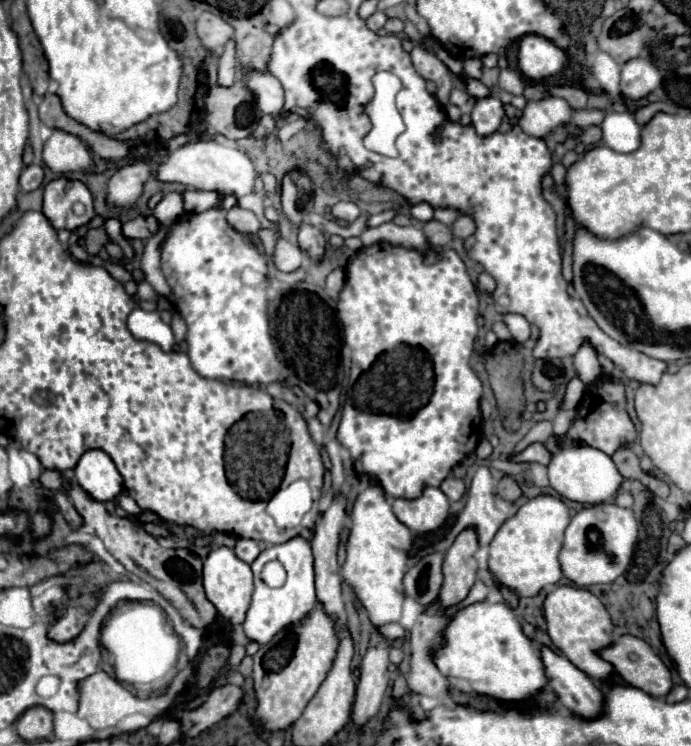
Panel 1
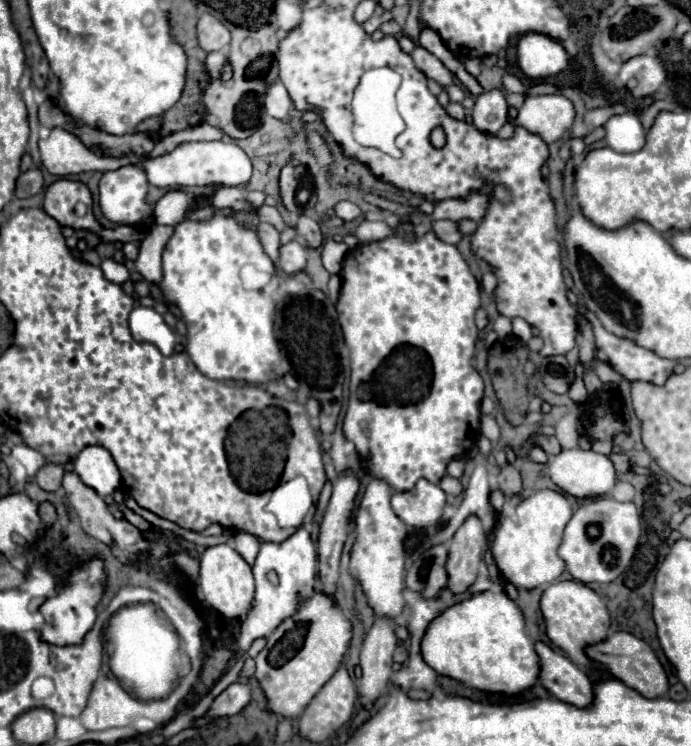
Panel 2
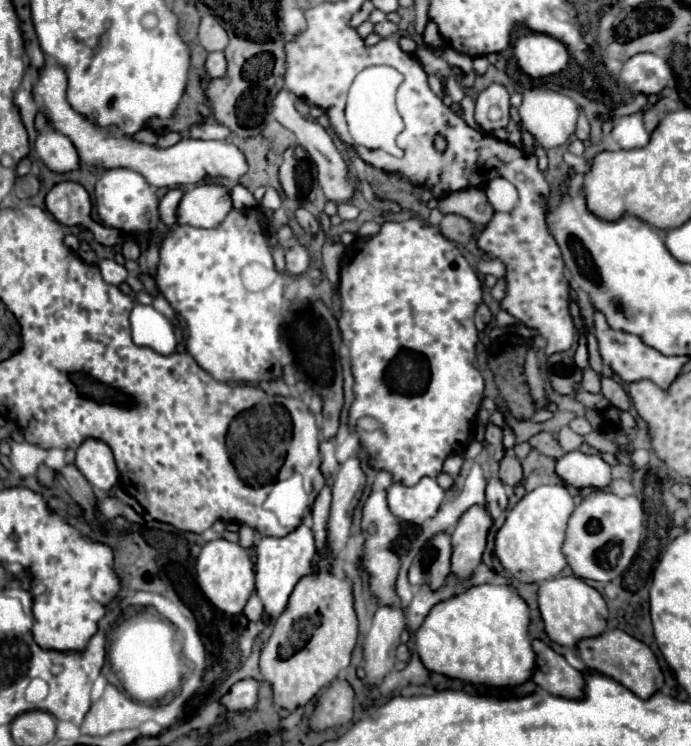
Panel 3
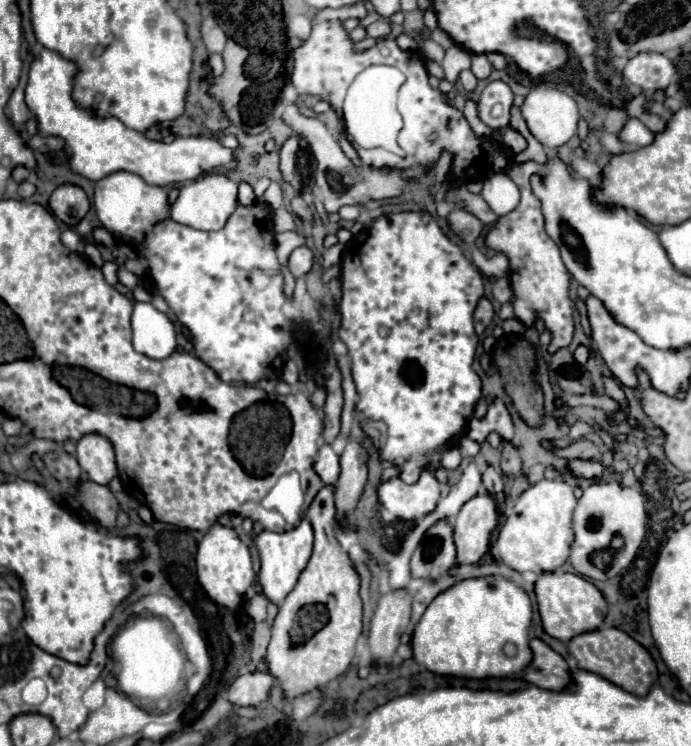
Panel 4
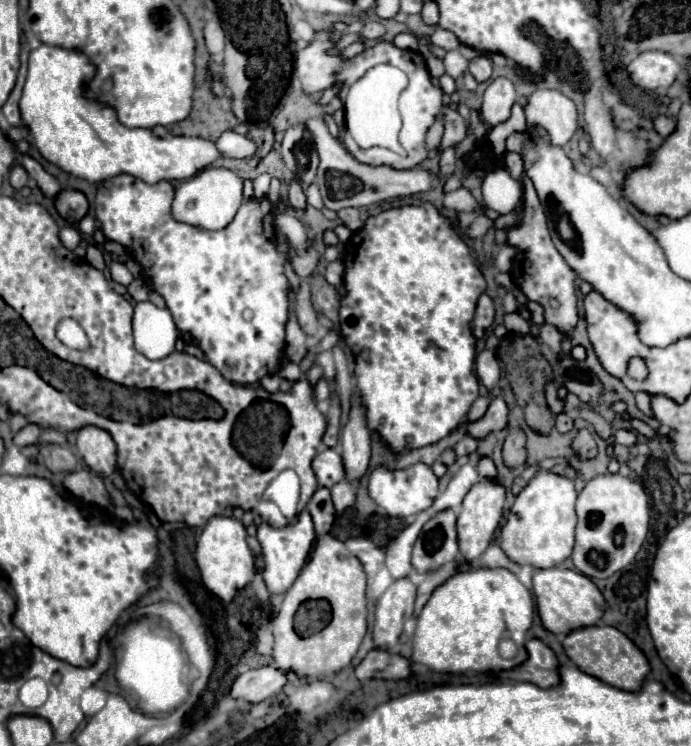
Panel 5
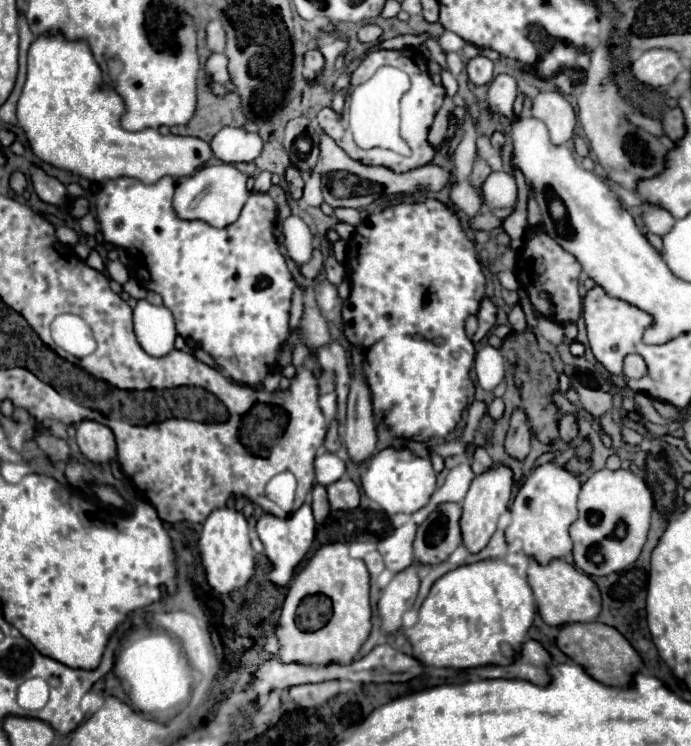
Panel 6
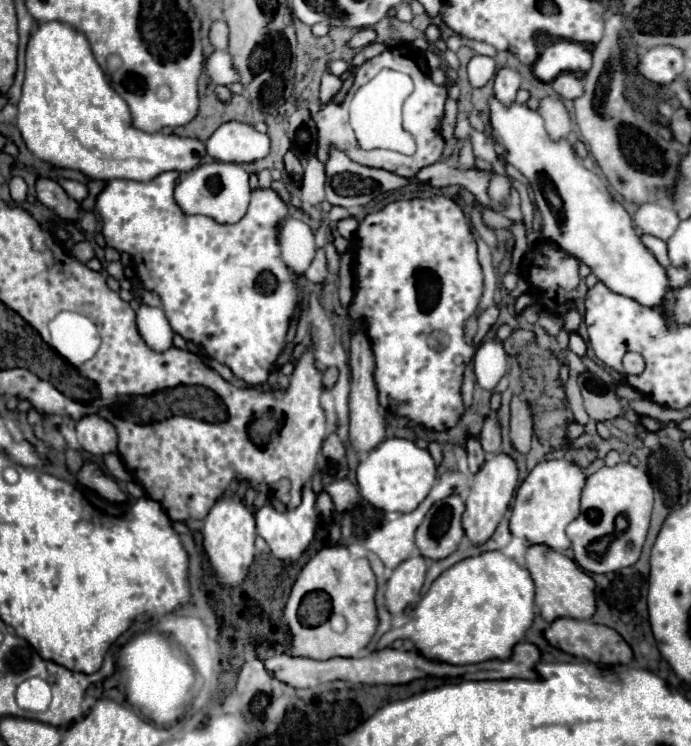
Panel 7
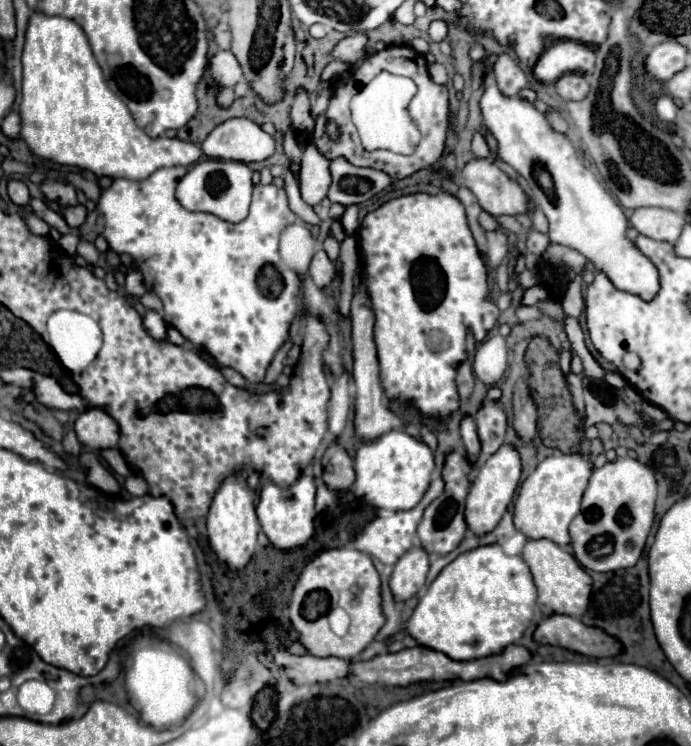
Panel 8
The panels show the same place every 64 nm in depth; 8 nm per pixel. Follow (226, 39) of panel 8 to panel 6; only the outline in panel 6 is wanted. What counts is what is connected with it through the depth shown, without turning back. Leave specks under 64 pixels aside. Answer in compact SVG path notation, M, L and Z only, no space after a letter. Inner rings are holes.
M212 20L206 26L206 42L212 52L224 52L226 48L226 32L218 20Z

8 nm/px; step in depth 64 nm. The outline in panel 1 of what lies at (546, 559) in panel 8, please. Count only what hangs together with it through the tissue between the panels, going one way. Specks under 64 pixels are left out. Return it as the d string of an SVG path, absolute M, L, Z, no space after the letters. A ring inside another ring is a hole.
M558 586L548 592L544 600L544 616L548 622L548 636L552 644L582 672L590 678L604 680L612 672L612 666L604 662L596 652L608 644L612 644L612 620L604 604L590 590L576 586Z

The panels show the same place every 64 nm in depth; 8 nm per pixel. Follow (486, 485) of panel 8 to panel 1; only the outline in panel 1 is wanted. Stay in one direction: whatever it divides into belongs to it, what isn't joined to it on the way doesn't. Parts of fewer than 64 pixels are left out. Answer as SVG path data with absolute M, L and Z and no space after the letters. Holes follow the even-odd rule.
M470 526L462 530L454 544L448 548L444 558L444 584L440 590L442 608L454 606L466 598L468 590L472 588L478 572L476 554L478 550L478 536L476 530Z

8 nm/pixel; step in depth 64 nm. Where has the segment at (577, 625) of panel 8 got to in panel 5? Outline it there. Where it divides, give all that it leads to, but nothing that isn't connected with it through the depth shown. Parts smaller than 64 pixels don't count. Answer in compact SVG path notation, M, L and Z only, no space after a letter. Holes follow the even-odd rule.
M596 624L596 626L576 628L564 636L562 646L564 646L564 652L568 654L568 658L582 672L588 672L590 676L596 676L598 680L602 680L614 688L620 688L620 690L634 690L634 692L640 690L640 686L650 670L646 656L634 646L634 642L612 626Z

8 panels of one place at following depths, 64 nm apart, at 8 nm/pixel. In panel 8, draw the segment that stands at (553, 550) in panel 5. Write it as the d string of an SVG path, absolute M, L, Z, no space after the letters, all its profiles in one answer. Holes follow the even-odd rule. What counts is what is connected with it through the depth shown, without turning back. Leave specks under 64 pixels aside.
M552 454L542 460L536 470L522 482L518 498L514 502L514 524L516 528L534 540L550 538L558 546L570 542L568 526L580 512L580 500L584 488L594 472L594 462L586 454Z

